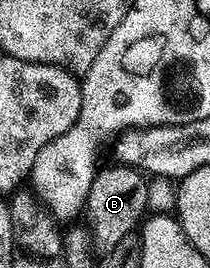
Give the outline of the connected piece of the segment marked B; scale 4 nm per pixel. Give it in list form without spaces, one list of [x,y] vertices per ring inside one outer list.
[[[109,164],[106,170],[98,169],[85,201],[85,210],[89,214],[95,246],[98,251],[107,252],[123,240],[123,236],[134,233],[139,223],[146,217],[149,205],[149,182],[146,175],[133,166]]]

